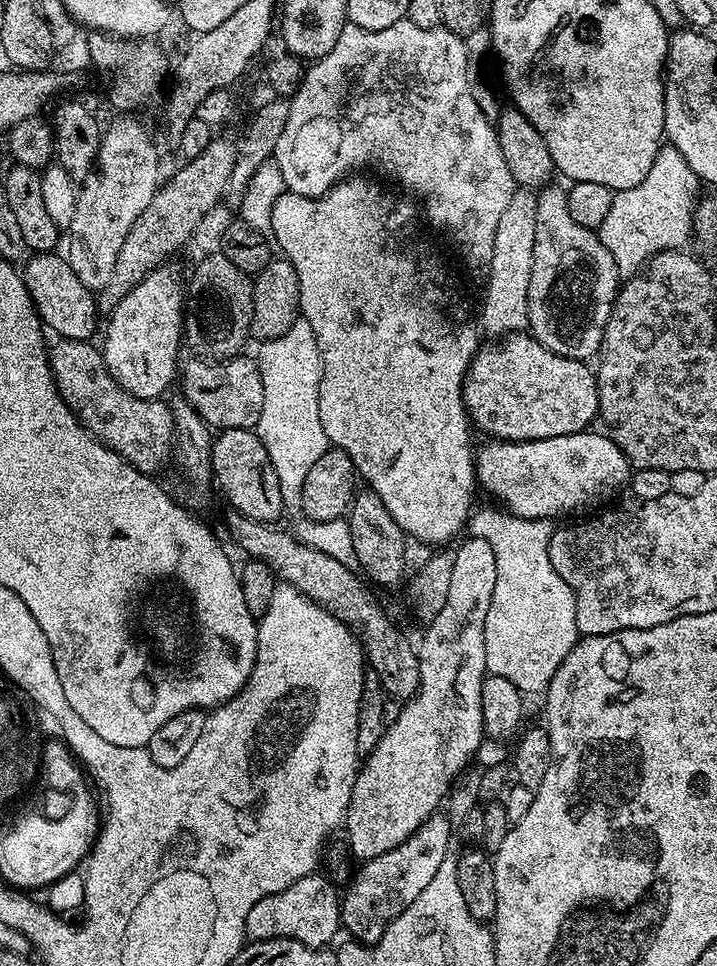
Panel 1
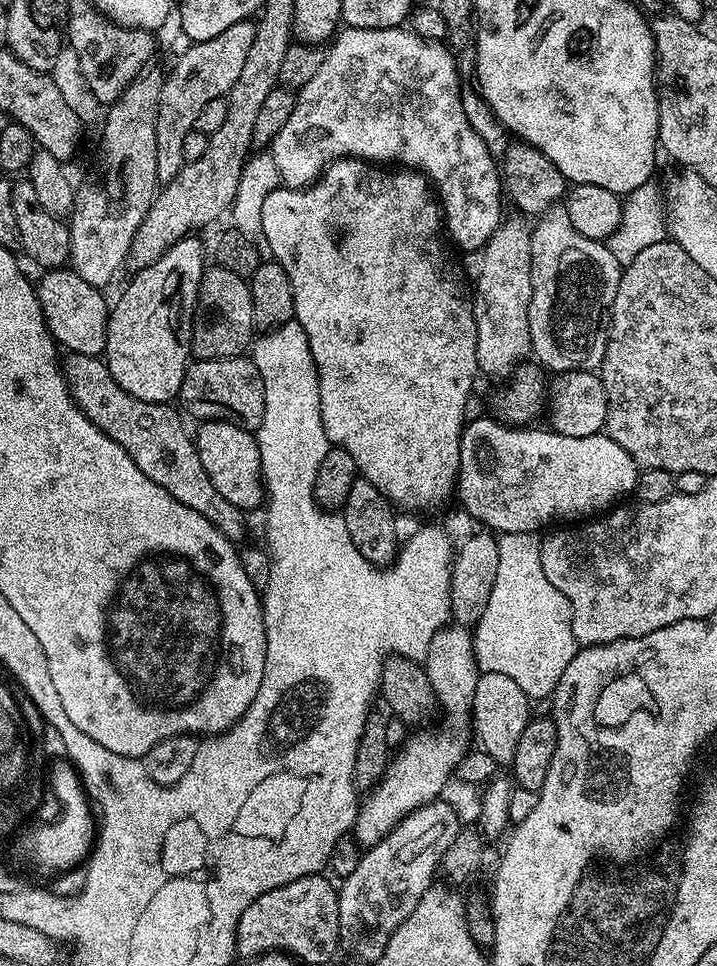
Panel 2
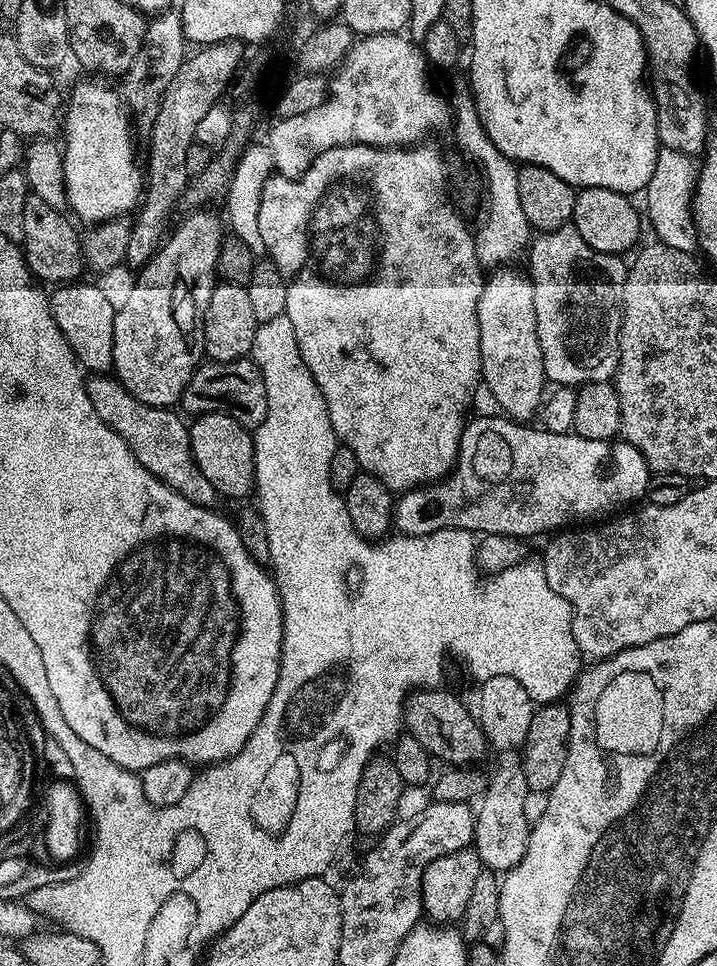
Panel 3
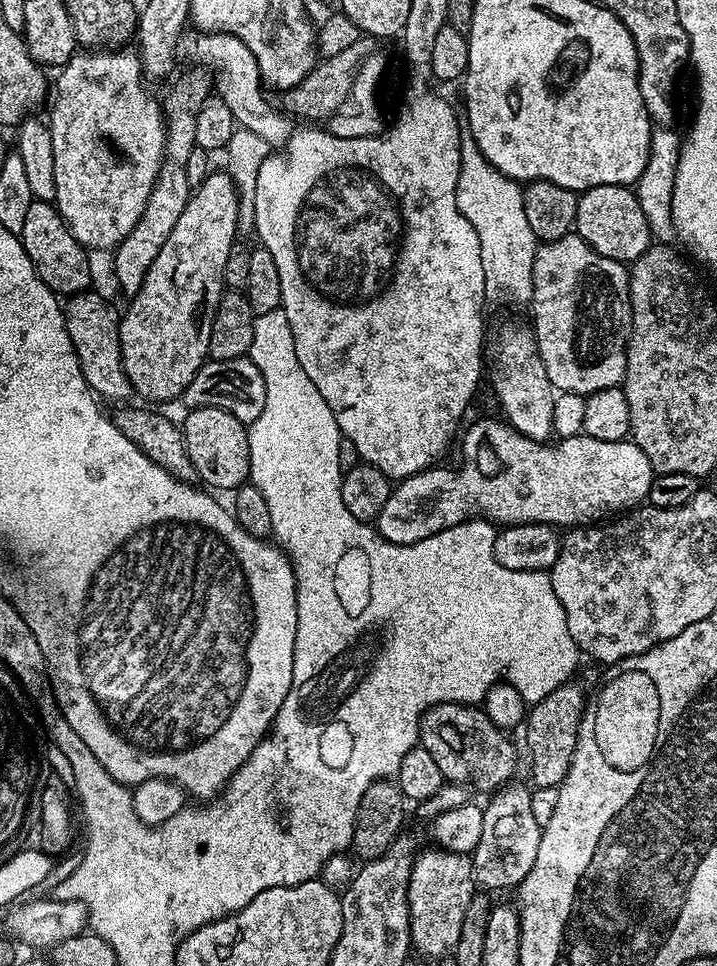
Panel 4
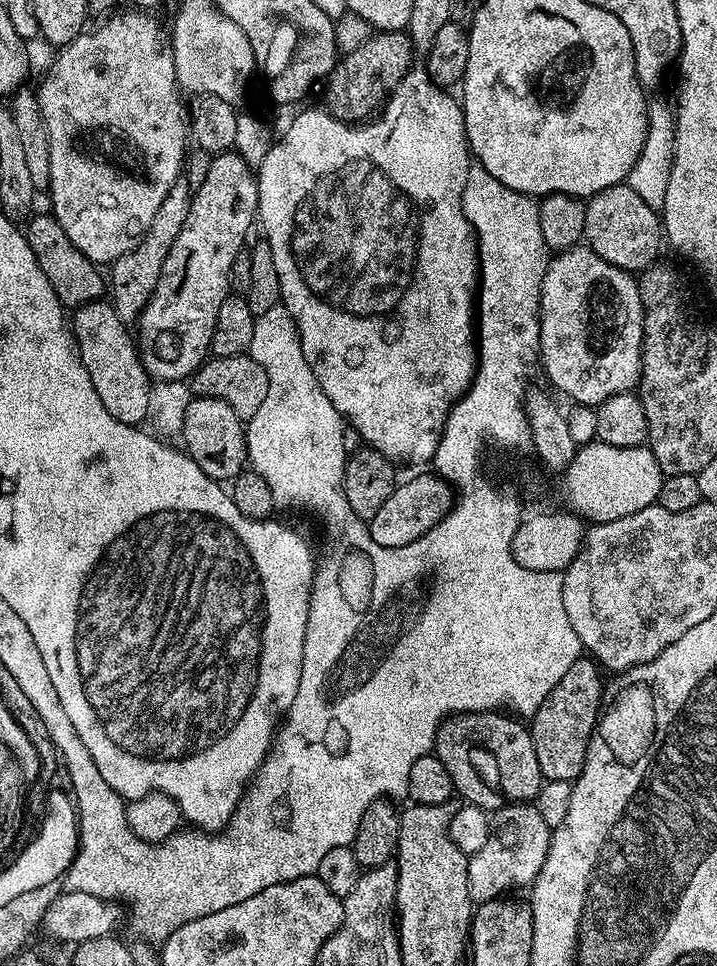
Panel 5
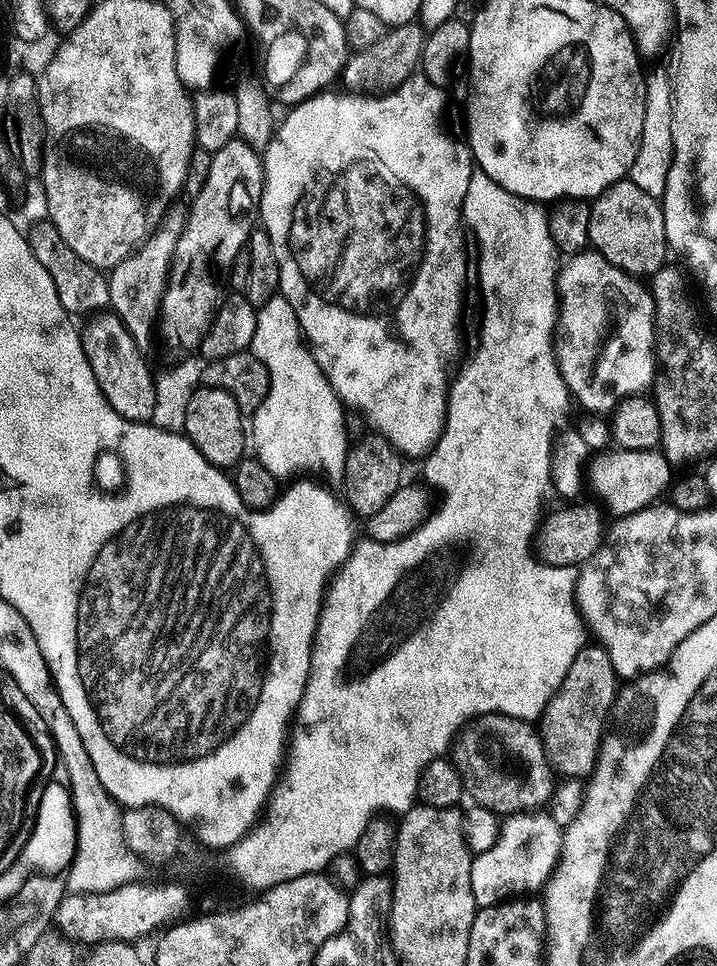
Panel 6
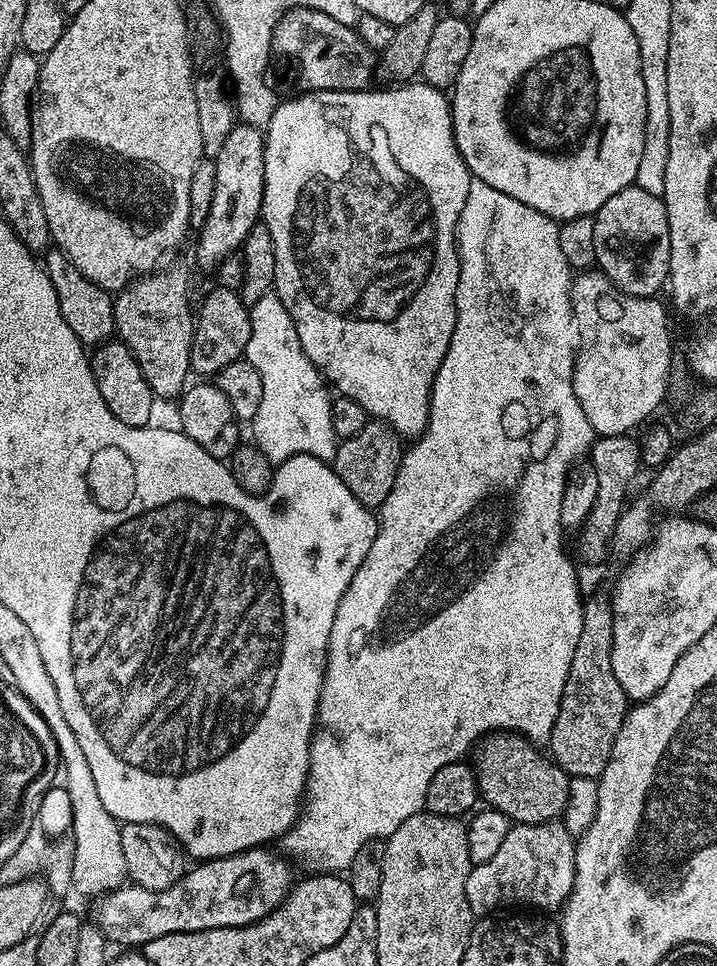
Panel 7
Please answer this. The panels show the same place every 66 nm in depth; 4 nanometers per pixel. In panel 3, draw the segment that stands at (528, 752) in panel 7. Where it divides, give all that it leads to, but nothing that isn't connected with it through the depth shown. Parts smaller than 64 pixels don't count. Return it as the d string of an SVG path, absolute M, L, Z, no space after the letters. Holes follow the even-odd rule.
M434 688L413 691L404 701L406 732L417 739L432 758L445 760L448 766L476 766L490 752L489 742L480 729L473 709L467 708L452 692Z

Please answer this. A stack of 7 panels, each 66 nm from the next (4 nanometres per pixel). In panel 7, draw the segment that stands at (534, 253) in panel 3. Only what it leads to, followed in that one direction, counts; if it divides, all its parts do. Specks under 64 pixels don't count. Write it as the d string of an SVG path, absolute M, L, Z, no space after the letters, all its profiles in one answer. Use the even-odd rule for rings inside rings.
M584 270L573 279L572 282L572 313L576 319L576 335L578 337L578 347L576 349L576 365L572 370L572 381L574 382L574 394L590 422L593 433L597 437L601 436L627 436L639 426L643 420L648 420L656 412L656 407L664 400L664 395L668 392L668 375L672 372L672 332L668 329L669 309L660 301L660 298L650 296L631 296L626 294L611 278L604 275L599 270Z

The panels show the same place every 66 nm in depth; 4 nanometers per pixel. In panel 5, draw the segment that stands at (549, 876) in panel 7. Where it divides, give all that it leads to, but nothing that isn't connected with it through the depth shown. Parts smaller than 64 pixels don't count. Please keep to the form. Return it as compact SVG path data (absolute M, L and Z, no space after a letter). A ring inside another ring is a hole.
M531 803L507 804L499 809L492 822L492 834L488 836L482 850L471 853L468 859L467 880L468 889L473 903L484 904L503 897L510 888L527 889L542 870L548 857L548 847L552 841L553 829L542 822L542 814Z

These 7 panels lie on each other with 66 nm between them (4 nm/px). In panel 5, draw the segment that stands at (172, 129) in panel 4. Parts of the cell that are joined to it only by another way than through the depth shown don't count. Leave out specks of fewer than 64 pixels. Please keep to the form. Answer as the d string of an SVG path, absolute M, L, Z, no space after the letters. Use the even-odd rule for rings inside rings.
M184 179L174 182L170 194L162 198L162 206L158 206L158 214L154 214L154 222L146 230L146 234L131 252L122 254L122 258L112 261L110 265L110 303L125 322L139 321L144 308L150 302L154 290L158 286L158 278L162 274L162 262L166 262L166 254L170 254L170 246L174 246L174 238L178 238L178 230L182 230L182 222L186 222L186 214L190 210L192 192Z

